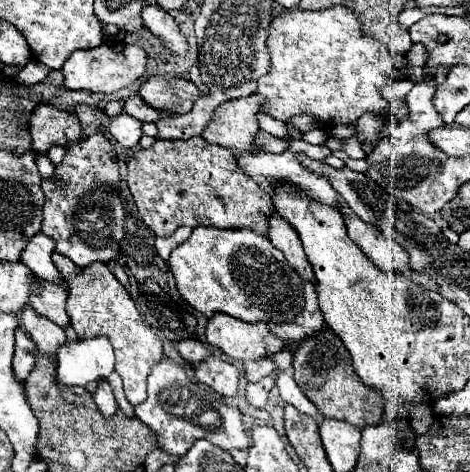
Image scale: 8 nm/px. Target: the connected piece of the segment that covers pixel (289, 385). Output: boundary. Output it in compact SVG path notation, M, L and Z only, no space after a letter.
M280 372L278 374L278 380L276 380L276 386L280 390L280 396L284 398L286 404L292 404L294 408L298 408L302 414L308 414L308 416L314 416L316 420L320 420L320 410L314 408L314 404L304 396L304 392L298 388L298 384L294 382L292 374L290 372Z

